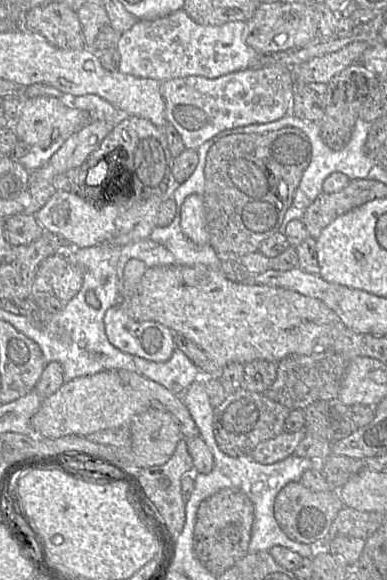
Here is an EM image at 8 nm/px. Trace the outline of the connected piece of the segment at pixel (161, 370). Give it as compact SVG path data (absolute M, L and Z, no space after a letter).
M177 348L165 362L153 362L134 356L134 363L138 373L164 386L176 396L181 396L194 381L201 378L200 369Z

